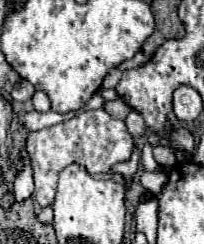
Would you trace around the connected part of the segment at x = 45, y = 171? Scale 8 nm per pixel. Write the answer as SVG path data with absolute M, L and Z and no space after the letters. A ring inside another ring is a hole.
M87 110L57 126L49 126L39 132L31 132L25 140L25 152L19 154L17 168L21 168L21 160L25 156L31 158L33 176L35 176L35 196L33 198L39 206L49 206L49 204L53 204L53 198L55 198L59 172L65 166L79 164L79 166L85 166L91 174L107 172L113 164L127 162L133 148L135 148L135 142L131 138L131 134L127 132L123 120L111 118L105 110Z

